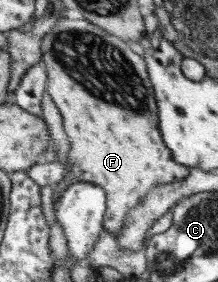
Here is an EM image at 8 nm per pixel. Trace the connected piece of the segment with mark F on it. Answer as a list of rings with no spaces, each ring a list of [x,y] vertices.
[[[59,17],[54,28],[42,36],[40,54],[46,67],[45,91],[58,108],[64,133],[70,142],[66,164],[74,181],[89,182],[105,192],[102,226],[116,238],[116,234],[122,230],[128,210],[137,206],[144,194],[148,194],[152,188],[184,180],[189,171],[186,166],[172,160],[170,150],[162,142],[156,101],[150,79],[146,75],[144,59],[134,53],[123,40],[90,24],[86,19],[70,20],[63,17]]]

